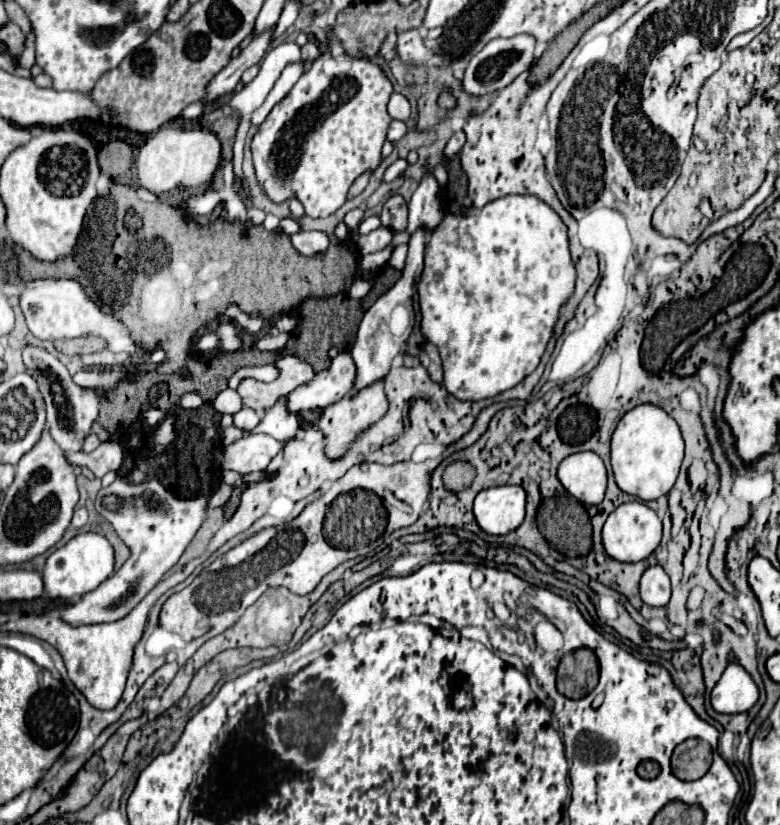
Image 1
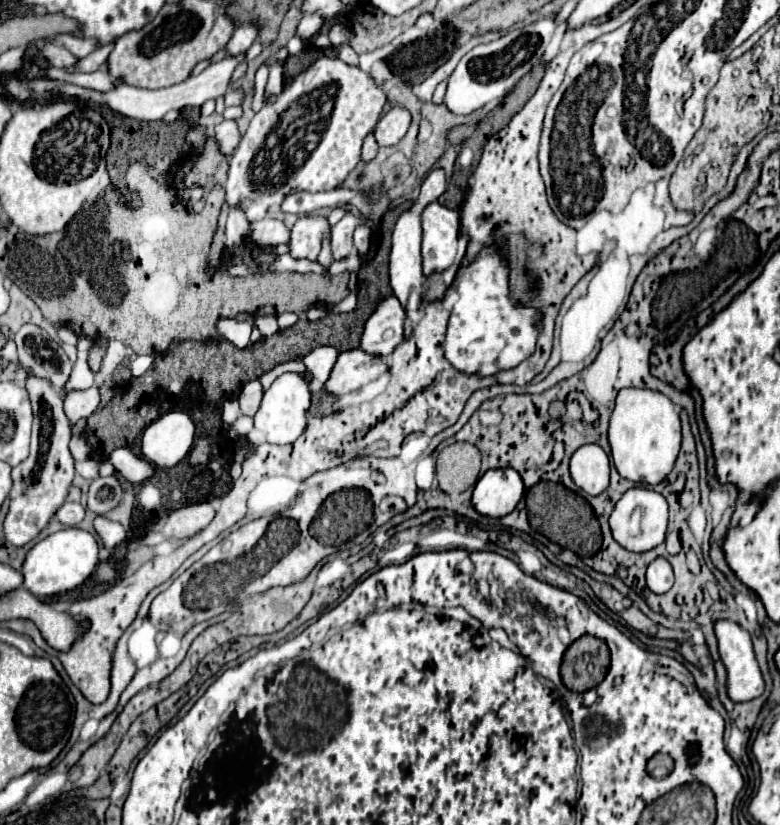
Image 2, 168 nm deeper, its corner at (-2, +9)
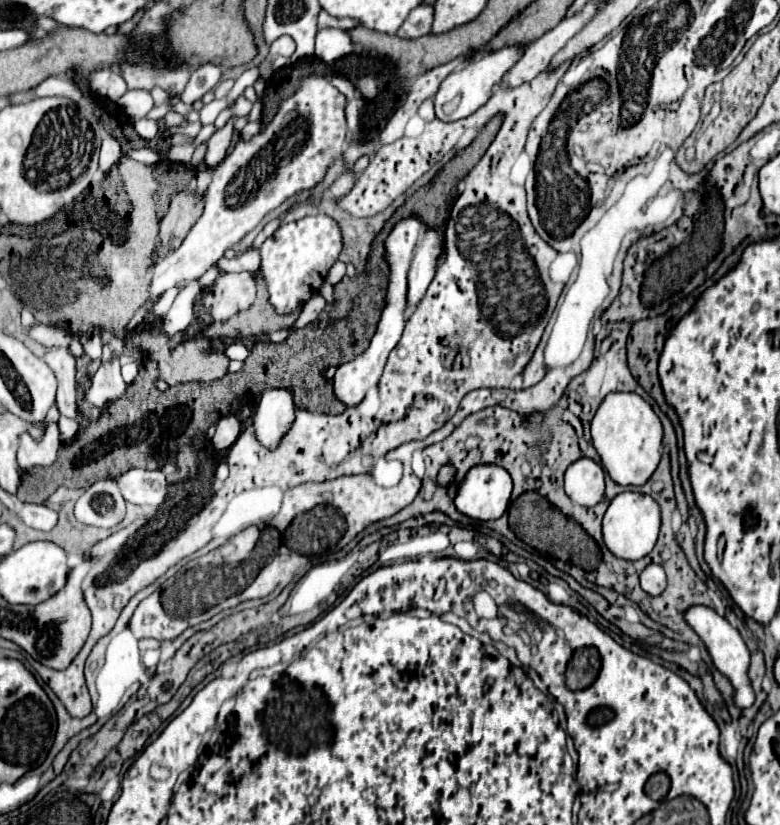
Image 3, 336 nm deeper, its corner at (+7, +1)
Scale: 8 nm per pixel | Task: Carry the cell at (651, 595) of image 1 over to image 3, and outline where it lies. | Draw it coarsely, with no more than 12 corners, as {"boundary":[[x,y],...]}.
{"boundary":[[655,563],[641,573],[641,589],[649,595],[665,591],[665,571]]}

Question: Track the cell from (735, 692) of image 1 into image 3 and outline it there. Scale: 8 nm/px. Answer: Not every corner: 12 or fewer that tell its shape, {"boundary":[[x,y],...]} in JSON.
{"boundary":[[709,607],[687,623],[713,665],[731,681],[737,707],[751,707],[749,649],[735,627]]}

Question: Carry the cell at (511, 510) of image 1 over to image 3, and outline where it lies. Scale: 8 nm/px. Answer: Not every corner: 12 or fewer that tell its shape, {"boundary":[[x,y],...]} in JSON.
{"boundary":[[473,467],[455,505],[471,519],[507,511],[513,481],[503,467]]}

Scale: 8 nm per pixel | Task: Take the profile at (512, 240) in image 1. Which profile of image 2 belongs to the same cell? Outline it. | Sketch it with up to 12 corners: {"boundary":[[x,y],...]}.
{"boundary":[[486,247],[456,277],[444,351],[492,375],[530,357],[538,313]]}

